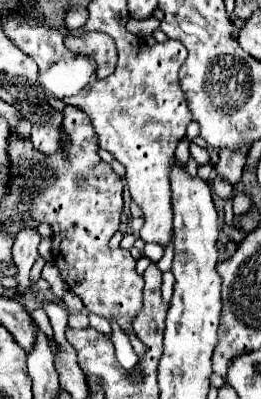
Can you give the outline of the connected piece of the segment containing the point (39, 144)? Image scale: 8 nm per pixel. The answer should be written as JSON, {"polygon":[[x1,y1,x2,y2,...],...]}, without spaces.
{"polygon":[[55,114,55,118,51,118,51,122,47,126,33,126,33,130,31,130,33,150,37,150,45,156,55,154,57,144,59,144,59,132,57,132,55,124,59,124,59,120,61,120,61,114]]}

